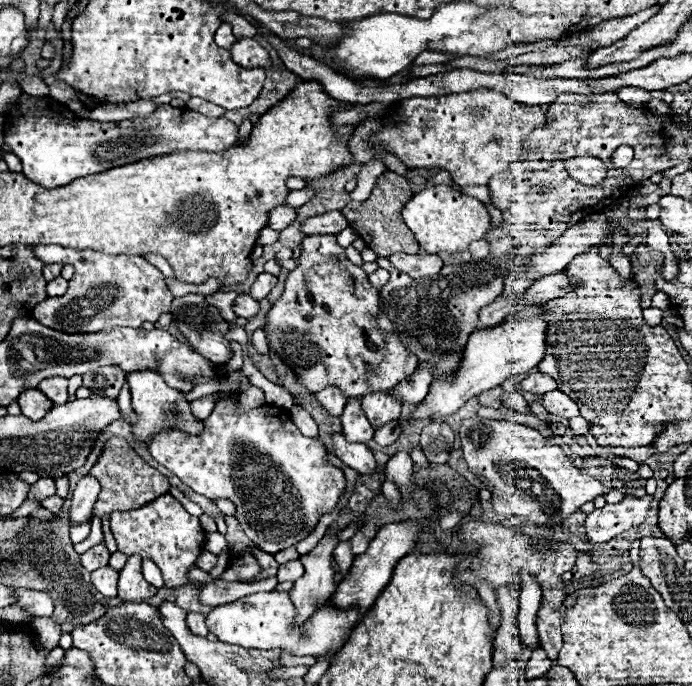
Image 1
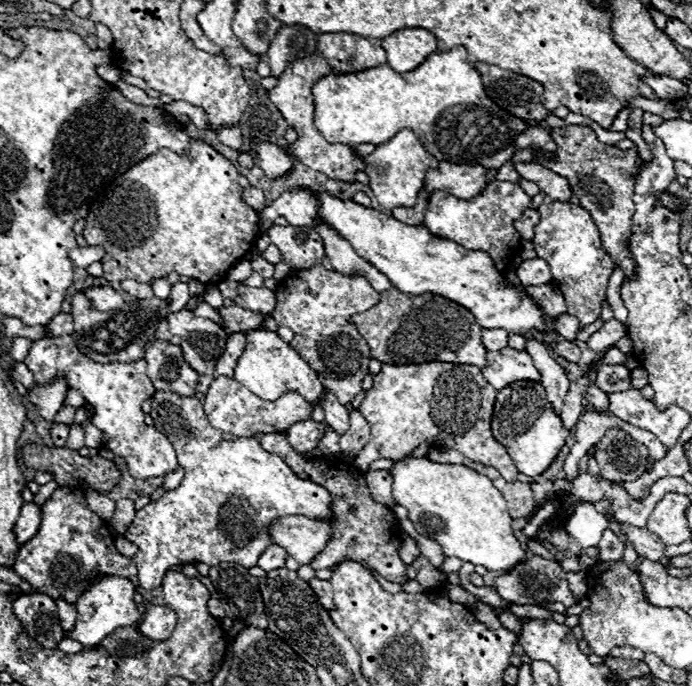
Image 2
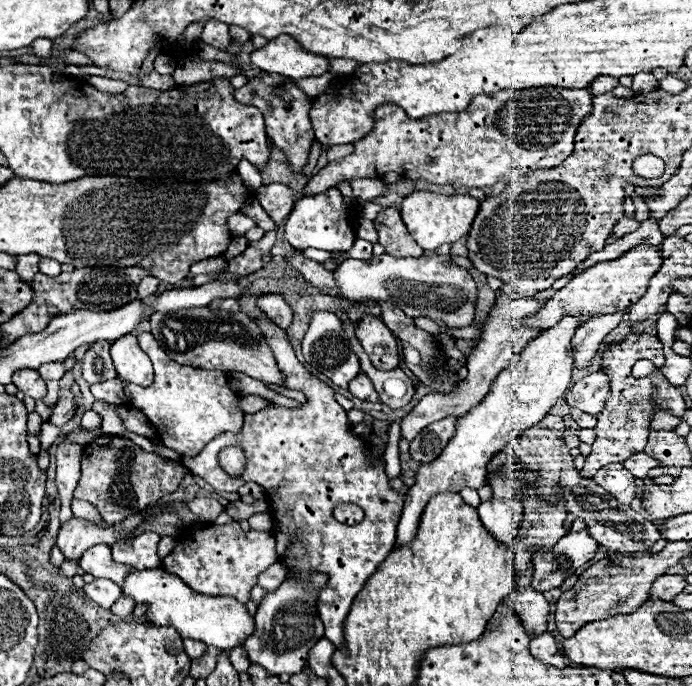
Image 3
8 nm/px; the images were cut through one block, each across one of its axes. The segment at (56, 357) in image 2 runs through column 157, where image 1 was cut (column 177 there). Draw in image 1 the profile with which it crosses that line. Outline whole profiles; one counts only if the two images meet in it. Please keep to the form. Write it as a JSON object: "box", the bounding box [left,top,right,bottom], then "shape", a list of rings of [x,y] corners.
{"box":[148,392,344,554],"shape":[[[216,392],[212,414],[198,436],[164,430],[148,444],[150,454],[194,492],[216,500],[228,498],[238,508],[246,536],[264,552],[276,554],[304,540],[344,492],[344,472],[326,462],[324,442],[306,438],[292,424],[288,410],[260,406],[238,412],[238,394]]]}

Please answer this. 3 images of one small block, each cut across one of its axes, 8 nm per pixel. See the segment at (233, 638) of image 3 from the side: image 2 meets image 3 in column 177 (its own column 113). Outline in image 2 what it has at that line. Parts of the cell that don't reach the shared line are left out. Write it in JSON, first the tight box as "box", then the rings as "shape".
{"box":[66,576,140,648],"shape":[[[114,576],[92,578],[86,592],[80,594],[76,602],[76,610],[78,610],[76,628],[66,636],[80,642],[84,648],[92,648],[92,646],[98,646],[106,634],[114,632],[114,628],[136,624],[140,620],[140,612],[132,600],[134,592],[136,592],[136,586],[128,578],[114,578]]]}

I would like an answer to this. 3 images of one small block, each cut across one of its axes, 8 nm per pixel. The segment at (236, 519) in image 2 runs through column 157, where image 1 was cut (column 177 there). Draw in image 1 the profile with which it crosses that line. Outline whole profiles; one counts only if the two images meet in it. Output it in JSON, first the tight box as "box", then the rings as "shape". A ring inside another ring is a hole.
{"box":[110,370,204,588],"shape":[[[140,370],[140,372],[132,372],[126,376],[128,384],[130,384],[130,392],[132,392],[132,408],[138,412],[140,420],[132,426],[132,434],[136,436],[138,442],[142,442],[144,446],[148,442],[152,442],[152,438],[168,428],[174,430],[184,430],[190,434],[198,434],[202,430],[202,422],[192,418],[190,414],[190,404],[186,402],[184,394],[170,388],[164,378],[160,376],[160,372],[156,370]],[[170,494],[144,504],[144,508],[114,512],[110,516],[110,530],[118,542],[118,552],[126,556],[138,554],[142,560],[148,558],[162,570],[166,588],[188,584],[188,572],[204,548],[204,530],[200,528],[198,516],[188,514],[176,498],[170,498]]]}

